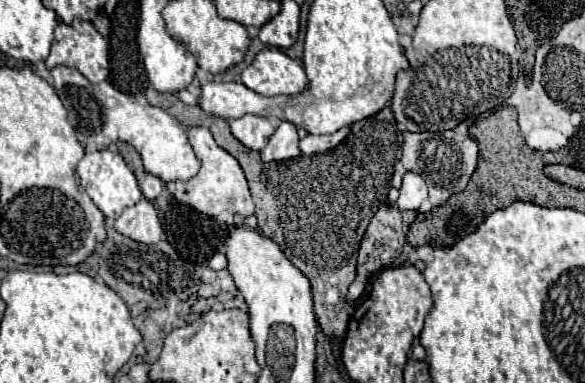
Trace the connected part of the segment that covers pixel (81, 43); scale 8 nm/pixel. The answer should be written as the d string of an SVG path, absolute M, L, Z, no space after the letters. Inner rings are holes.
M77 18L71 24L59 22L55 28L55 40L51 54L45 60L45 66L51 70L55 66L69 66L79 70L91 84L97 84L109 76L109 46L105 38L95 30L91 22L79 22Z

